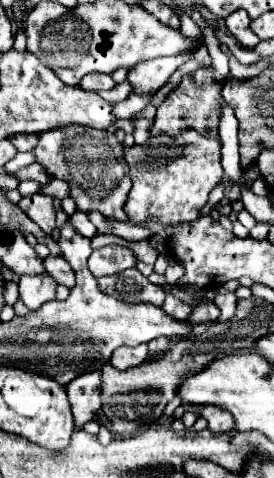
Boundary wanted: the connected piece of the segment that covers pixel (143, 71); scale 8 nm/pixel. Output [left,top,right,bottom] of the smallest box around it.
[127,51,195,93]

